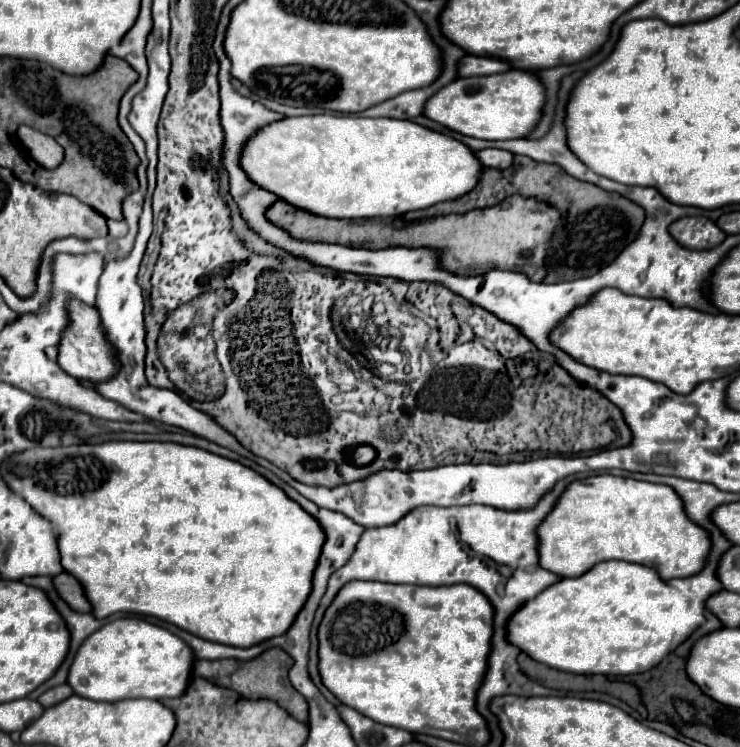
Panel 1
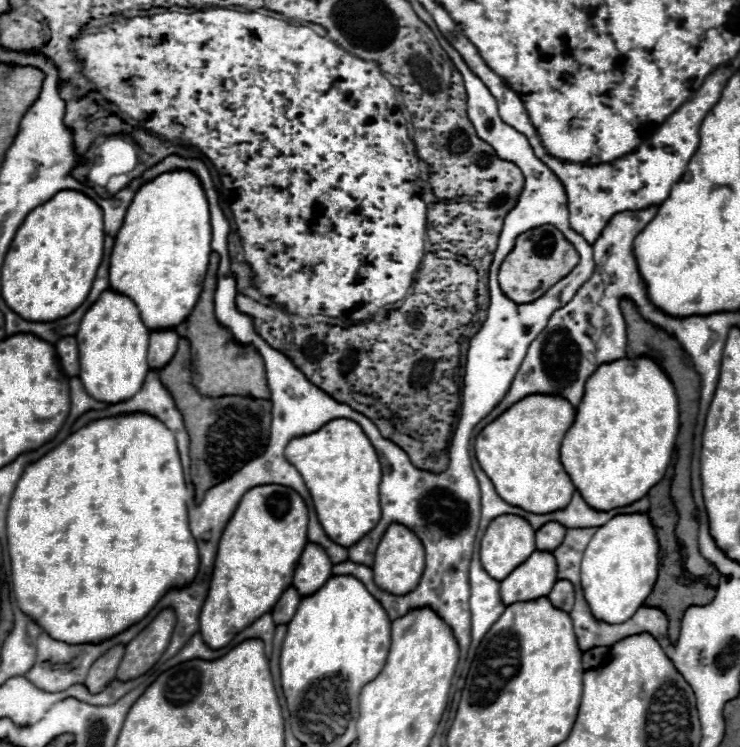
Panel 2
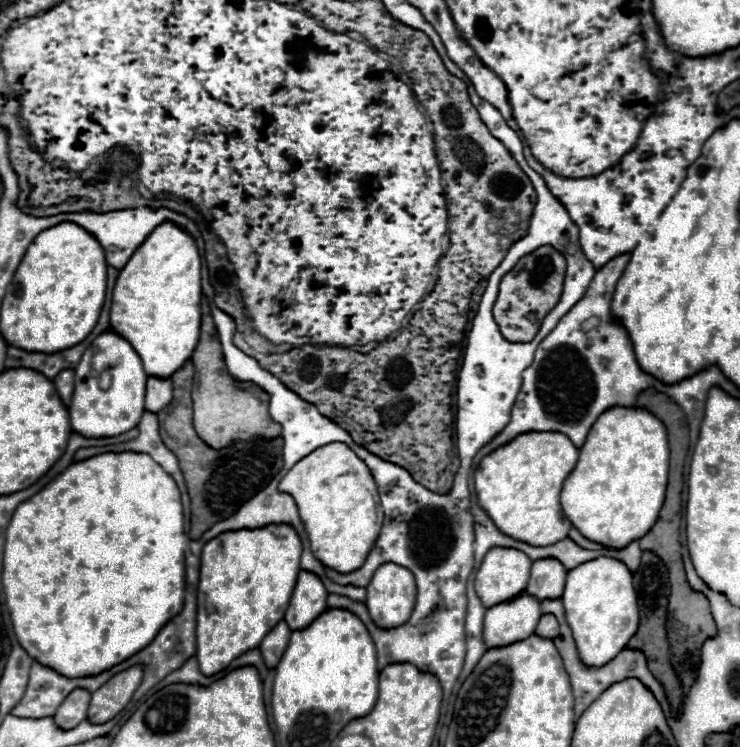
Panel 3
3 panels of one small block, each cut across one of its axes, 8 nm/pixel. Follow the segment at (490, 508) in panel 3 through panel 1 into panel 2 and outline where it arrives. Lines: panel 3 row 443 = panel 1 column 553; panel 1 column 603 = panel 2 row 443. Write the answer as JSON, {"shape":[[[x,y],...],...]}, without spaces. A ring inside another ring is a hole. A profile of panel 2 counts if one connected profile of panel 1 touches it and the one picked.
{"shape":[[[534,394],[534,396],[526,396],[524,400],[508,408],[502,416],[498,416],[492,424],[488,424],[476,436],[474,448],[476,448],[478,464],[484,468],[486,476],[492,480],[500,498],[520,508],[528,508],[528,512],[556,512],[556,508],[564,508],[564,504],[570,504],[572,492],[576,488],[560,462],[560,446],[572,422],[574,422],[574,408],[568,404],[568,400],[558,396]]]}

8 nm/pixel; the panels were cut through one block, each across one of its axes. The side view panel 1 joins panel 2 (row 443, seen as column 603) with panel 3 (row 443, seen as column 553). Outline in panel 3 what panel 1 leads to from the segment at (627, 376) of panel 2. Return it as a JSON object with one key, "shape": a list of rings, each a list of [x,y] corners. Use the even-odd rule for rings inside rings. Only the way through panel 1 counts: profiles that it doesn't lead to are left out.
{"shape":[[[610,408],[608,414],[600,416],[600,420],[596,420],[596,424],[592,426],[592,432],[588,434],[588,440],[584,442],[584,448],[580,450],[578,456],[578,464],[574,468],[574,472],[568,476],[564,488],[562,488],[562,512],[568,516],[568,520],[572,522],[572,526],[588,540],[604,544],[604,546],[612,546],[612,548],[626,548],[628,544],[640,540],[642,536],[648,534],[648,530],[652,528],[652,524],[656,524],[656,518],[660,514],[660,508],[664,504],[664,494],[666,494],[666,484],[668,484],[668,436],[666,436],[666,428],[664,424],[654,418],[650,412],[642,410],[642,408]]]}

